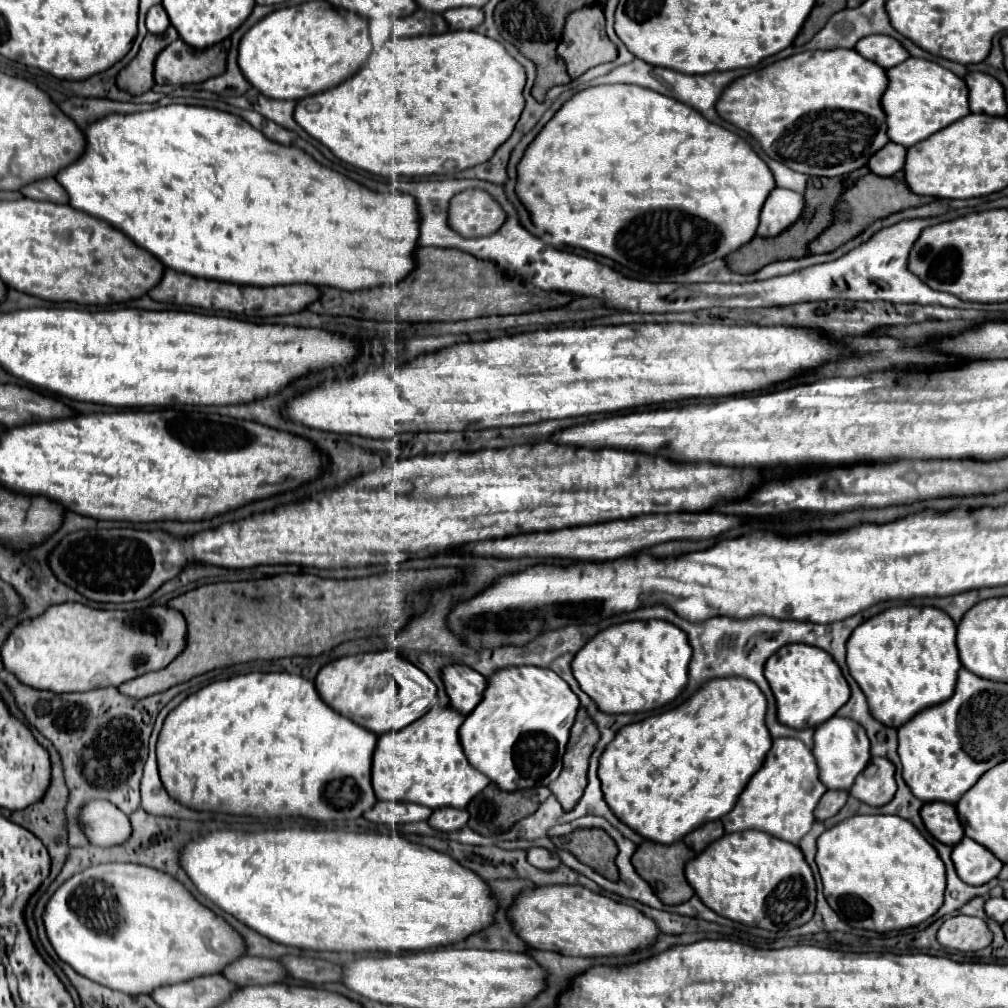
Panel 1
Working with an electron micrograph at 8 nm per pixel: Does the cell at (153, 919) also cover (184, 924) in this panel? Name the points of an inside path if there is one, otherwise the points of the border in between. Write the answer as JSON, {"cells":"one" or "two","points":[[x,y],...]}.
{"cells":"one","points":[[169,923]]}

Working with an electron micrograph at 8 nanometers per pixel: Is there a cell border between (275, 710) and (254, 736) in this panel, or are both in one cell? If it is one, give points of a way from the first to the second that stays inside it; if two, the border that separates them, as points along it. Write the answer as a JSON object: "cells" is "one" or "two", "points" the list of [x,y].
{"cells":"one","points":[[264,722]]}

